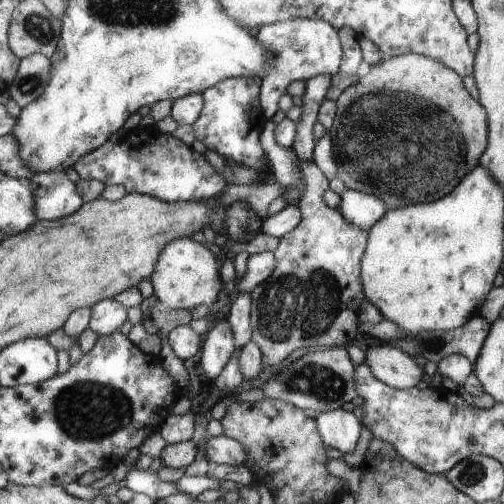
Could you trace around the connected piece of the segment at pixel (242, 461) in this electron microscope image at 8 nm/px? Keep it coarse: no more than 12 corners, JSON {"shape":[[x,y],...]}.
{"shape":[[224,434],[210,437],[205,458],[210,466],[242,466],[246,448]]}

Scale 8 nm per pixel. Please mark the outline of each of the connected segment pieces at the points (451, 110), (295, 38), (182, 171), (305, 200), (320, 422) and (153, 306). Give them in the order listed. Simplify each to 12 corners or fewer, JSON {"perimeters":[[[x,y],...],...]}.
{"perimeters":[[[384,57],[336,100],[347,189],[448,196],[488,148],[463,77]],[[294,18],[261,26],[274,52],[260,100],[269,121],[294,80],[343,67],[339,29]],[[155,126],[82,156],[82,179],[164,202],[228,182],[197,145]],[[301,162],[302,220],[251,296],[251,341],[277,370],[345,345],[364,302],[368,231]],[[341,407],[312,414],[325,446],[356,450],[363,423]],[[156,295],[142,301],[148,334],[167,336],[188,325],[192,313],[170,309]]]}

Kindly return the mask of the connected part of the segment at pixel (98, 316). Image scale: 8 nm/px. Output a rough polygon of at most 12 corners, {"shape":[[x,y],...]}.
{"shape":[[114,299],[91,306],[89,327],[110,336],[126,322],[126,307]]}

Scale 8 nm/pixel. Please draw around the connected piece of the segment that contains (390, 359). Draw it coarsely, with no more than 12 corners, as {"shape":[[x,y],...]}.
{"shape":[[390,345],[370,347],[363,363],[380,382],[415,387],[425,374]]}

